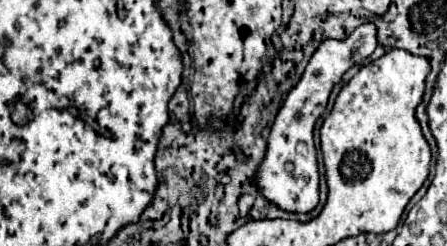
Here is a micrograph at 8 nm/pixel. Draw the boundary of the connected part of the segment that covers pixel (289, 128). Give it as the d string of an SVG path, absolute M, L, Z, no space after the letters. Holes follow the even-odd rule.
M367 21L355 31L343 39L325 39L319 49L311 55L305 73L301 75L299 83L289 91L285 103L281 105L275 123L271 127L271 135L267 141L267 155L259 167L257 173L257 185L263 197L267 197L271 203L279 205L285 211L295 213L309 213L319 203L319 171L317 171L317 151L313 143L313 127L317 119L325 113L327 99L331 89L341 81L343 73L355 63L353 57L359 57L359 63L363 63L377 47L377 27L373 21ZM361 41L357 55L351 55L353 43ZM291 163L291 171L287 171L287 165Z

